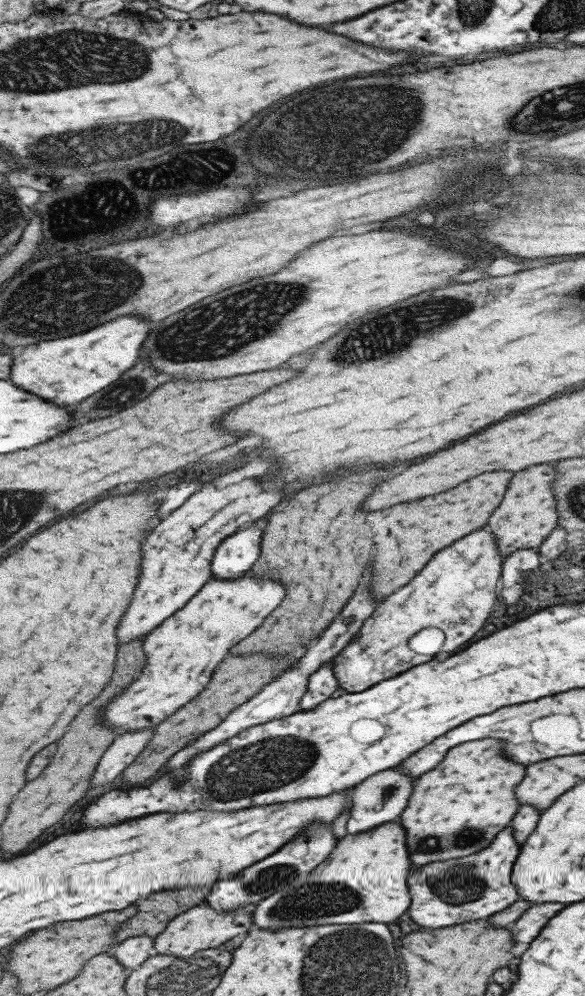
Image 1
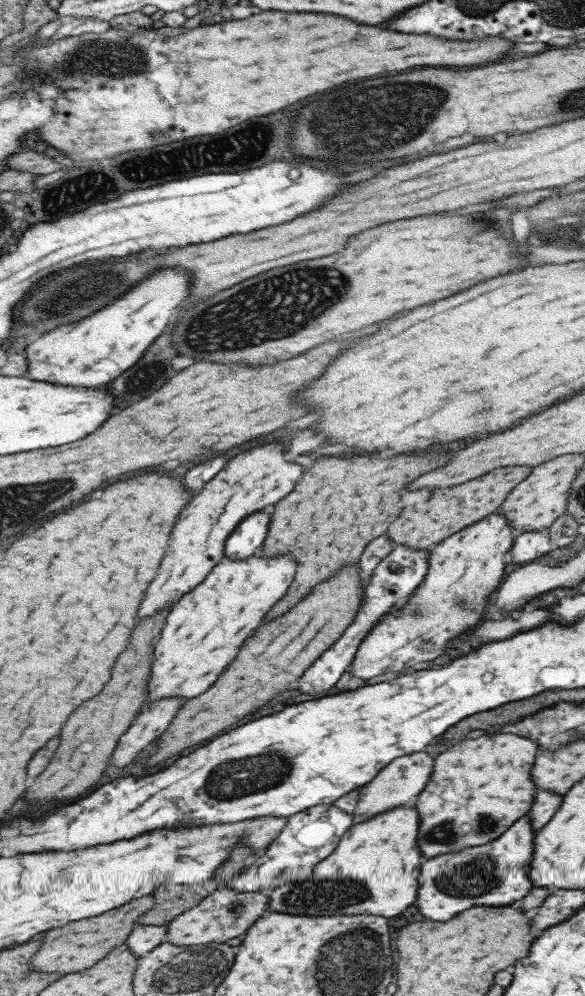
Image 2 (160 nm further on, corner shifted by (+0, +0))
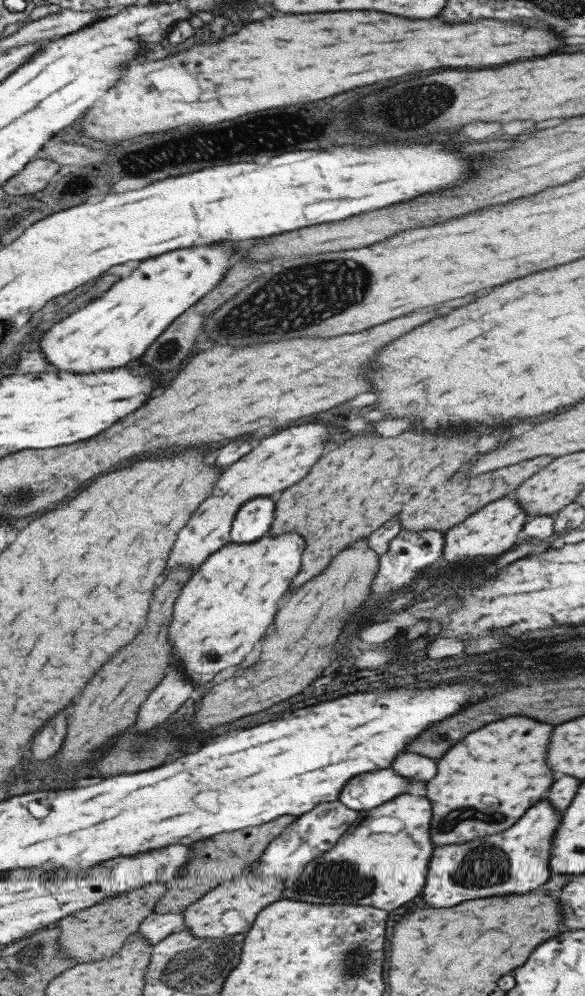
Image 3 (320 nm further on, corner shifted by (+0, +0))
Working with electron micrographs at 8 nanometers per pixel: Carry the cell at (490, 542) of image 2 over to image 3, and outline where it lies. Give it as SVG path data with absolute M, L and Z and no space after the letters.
M513 493L495 499L495 502L482 506L444 532L443 558L451 566L457 564L467 566L467 564L479 564L491 560L501 552L509 550L511 546L515 546L513 542L517 538L517 532L522 530L527 519L526 512L515 500Z

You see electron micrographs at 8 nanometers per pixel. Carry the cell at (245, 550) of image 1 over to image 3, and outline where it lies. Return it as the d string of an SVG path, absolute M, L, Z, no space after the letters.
M258 496L243 502L234 514L230 526L230 541L247 544L267 534L274 517L274 506L268 496Z

